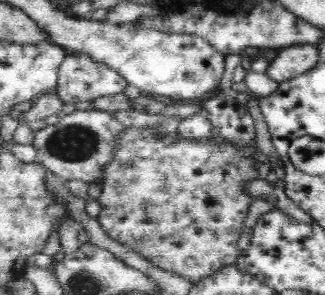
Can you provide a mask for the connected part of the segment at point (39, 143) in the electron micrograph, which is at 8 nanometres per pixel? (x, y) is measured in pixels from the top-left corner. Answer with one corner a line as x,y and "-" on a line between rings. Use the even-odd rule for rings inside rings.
95,108
63,113
56,124
35,132
32,145
37,151
36,161
57,177
90,183
95,177
99,177
103,167
111,161
116,149
115,139
126,127
115,118
113,112

